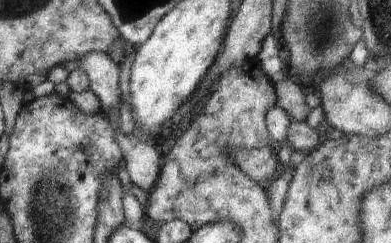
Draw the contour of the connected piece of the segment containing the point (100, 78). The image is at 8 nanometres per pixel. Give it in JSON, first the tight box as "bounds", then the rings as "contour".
{"bounds":[79,51,120,113],"contour":[[[95,51],[84,55],[79,64],[79,67],[88,75],[89,89],[96,94],[102,105],[101,112],[120,113],[119,66],[109,55]]]}

